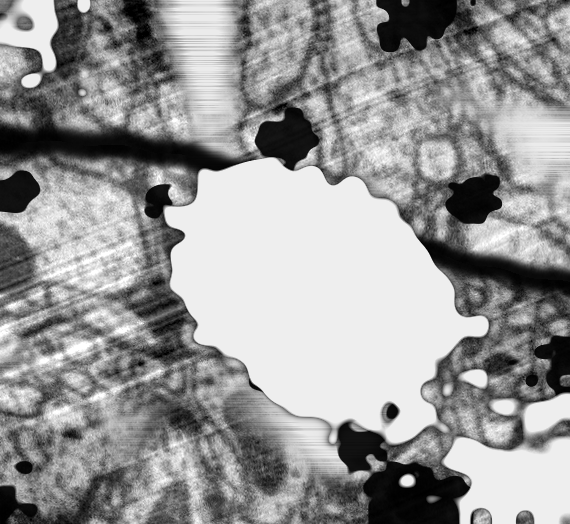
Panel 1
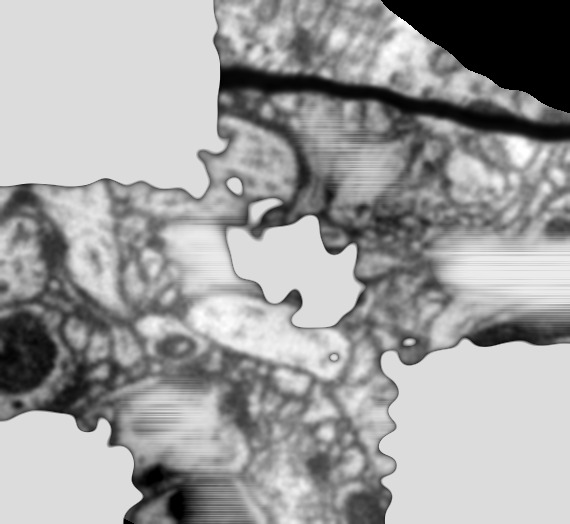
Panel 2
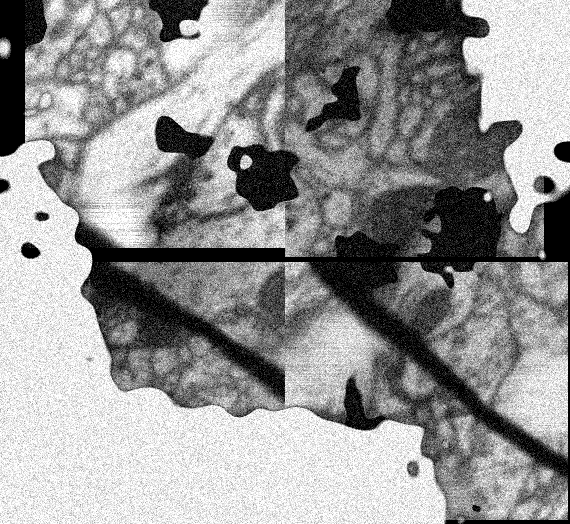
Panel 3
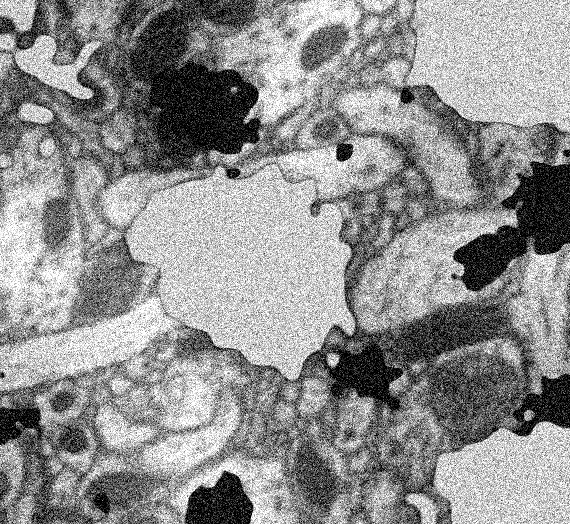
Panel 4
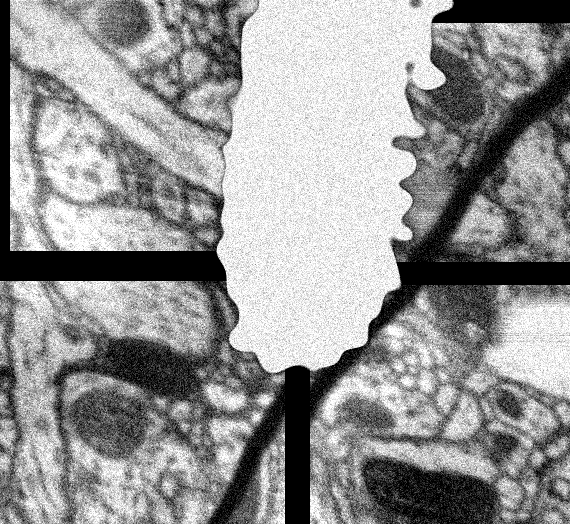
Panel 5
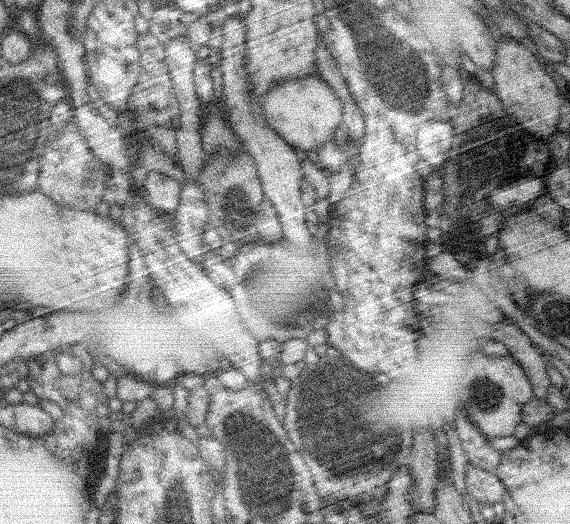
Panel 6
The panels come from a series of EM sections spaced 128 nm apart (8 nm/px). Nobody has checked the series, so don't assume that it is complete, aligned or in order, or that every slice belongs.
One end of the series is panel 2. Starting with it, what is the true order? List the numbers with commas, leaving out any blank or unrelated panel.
2, 4, 5, 3, 1, 6

